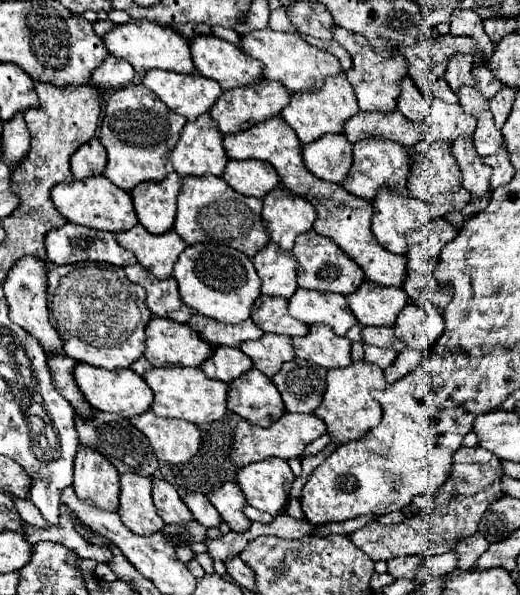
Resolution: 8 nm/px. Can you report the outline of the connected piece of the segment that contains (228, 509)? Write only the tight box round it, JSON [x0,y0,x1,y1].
[208,481,250,533]

